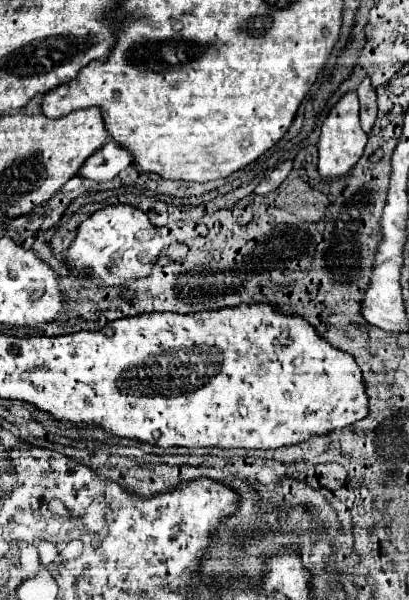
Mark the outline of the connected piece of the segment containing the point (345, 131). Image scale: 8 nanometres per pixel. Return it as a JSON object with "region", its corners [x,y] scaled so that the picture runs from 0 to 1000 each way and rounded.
{"region":[[[844,155],[829,165],[829,172],[804,185],[800,198],[785,208],[785,228],[780,228],[780,238],[775,238],[775,248],[780,248],[780,292],[790,298],[848,292],[868,278],[868,272],[883,265],[892,238],[897,238],[897,225],[888,222],[888,215],[878,208],[873,155]]]}

